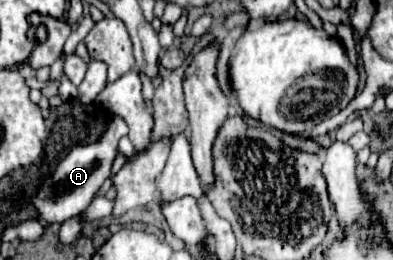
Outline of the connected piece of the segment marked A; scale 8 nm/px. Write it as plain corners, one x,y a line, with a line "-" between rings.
113,115
104,136
96,144
72,148
68,152
68,156
58,164
56,172
44,182
44,186
38,190
38,194
34,198
34,204
36,204
36,210
40,212
40,216
46,222
54,224
54,222
62,222
62,220
68,220
68,218
84,212
88,208
88,204
92,202
92,198
96,196
96,192
100,190
102,182
110,176
110,168
116,158
119,140
128,134
129,128
126,122
121,117

